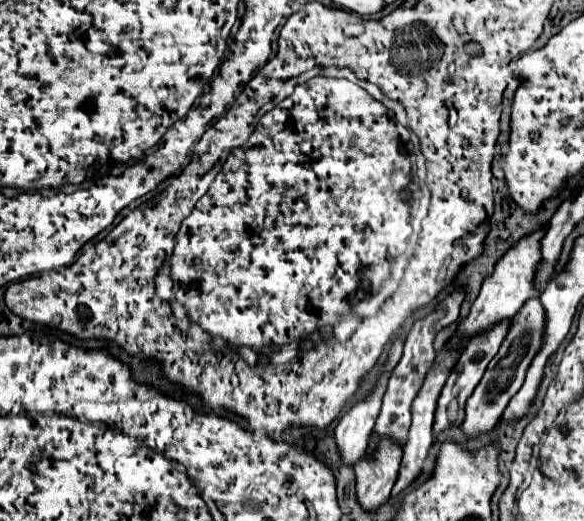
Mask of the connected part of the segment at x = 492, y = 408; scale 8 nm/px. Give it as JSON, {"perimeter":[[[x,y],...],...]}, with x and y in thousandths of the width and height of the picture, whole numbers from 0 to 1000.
{"perimeter":[[[916,570],[916,574],[906,574],[885,597],[885,605],[875,612],[872,639],[868,639],[854,678],[841,689],[824,735],[817,739],[810,758],[800,766],[800,781],[796,781],[800,800],[796,800],[796,812],[793,812],[793,827],[800,835],[813,839],[820,831],[830,831],[834,823],[841,823],[854,808],[872,766],[892,747],[913,685],[930,666],[930,643],[933,643],[933,597],[930,597],[926,578]]]}

